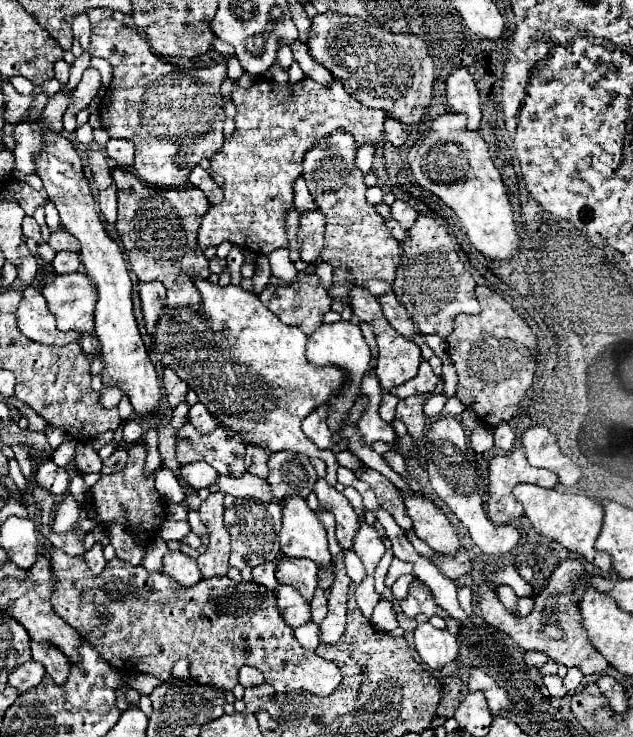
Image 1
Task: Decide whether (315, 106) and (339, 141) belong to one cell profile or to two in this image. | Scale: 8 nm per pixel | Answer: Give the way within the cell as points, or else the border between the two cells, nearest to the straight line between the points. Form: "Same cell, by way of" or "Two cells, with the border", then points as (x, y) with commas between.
Two cells, with the border (301, 177), (304, 154), (309, 149), (312, 149), (317, 141), (331, 135), (334, 130), (347, 130), (354, 136), (357, 145), (359, 145)

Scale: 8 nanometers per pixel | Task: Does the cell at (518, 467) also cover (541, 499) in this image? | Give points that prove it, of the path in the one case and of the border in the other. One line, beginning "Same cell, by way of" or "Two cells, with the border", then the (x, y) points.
Two cells, with the border (524, 515), (521, 502), (513, 495), (514, 488), (517, 485), (526, 483), (548, 489)

